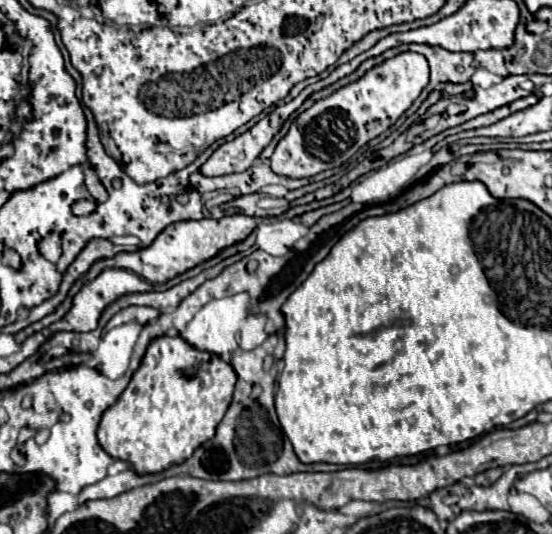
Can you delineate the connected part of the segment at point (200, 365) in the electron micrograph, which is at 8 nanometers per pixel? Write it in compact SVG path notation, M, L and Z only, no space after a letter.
M180 335L156 337L148 345L140 361L140 367L134 371L128 387L122 391L116 403L104 411L98 427L98 441L108 455L132 463L132 467L140 475L164 471L172 463L180 463L182 459L190 457L194 449L198 449L204 441L214 437L216 425L222 421L232 401L234 383L236 373L232 365L226 363L222 357L192 347Z

